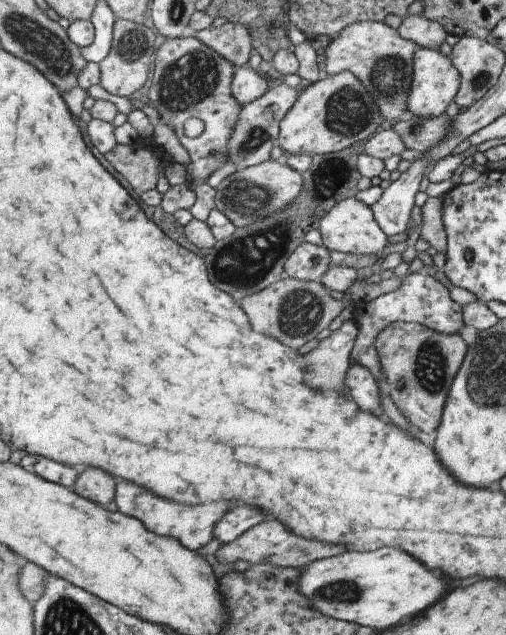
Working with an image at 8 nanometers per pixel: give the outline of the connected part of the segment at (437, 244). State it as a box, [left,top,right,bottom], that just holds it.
[417,196,446,257]

